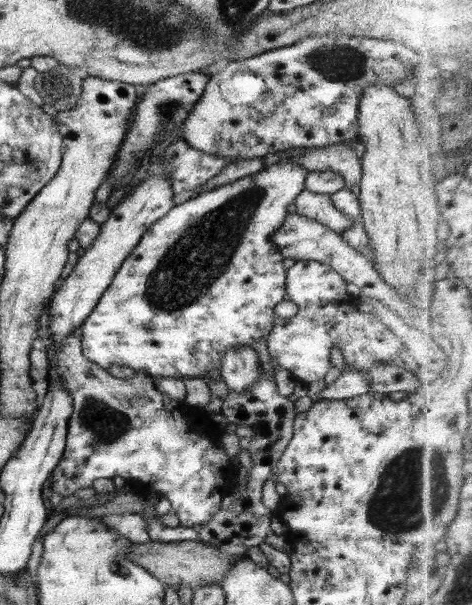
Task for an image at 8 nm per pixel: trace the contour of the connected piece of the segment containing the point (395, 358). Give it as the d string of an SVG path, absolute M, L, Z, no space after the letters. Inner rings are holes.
M296 261L286 269L286 294L299 311L291 319L276 317L273 331L266 338L271 358L289 371L293 379L307 385L325 378L333 346L339 347L350 370L362 372L375 363L382 363L415 371L417 365L399 337L395 339L373 313L353 311L358 299L347 293L347 284L339 272L319 261Z

